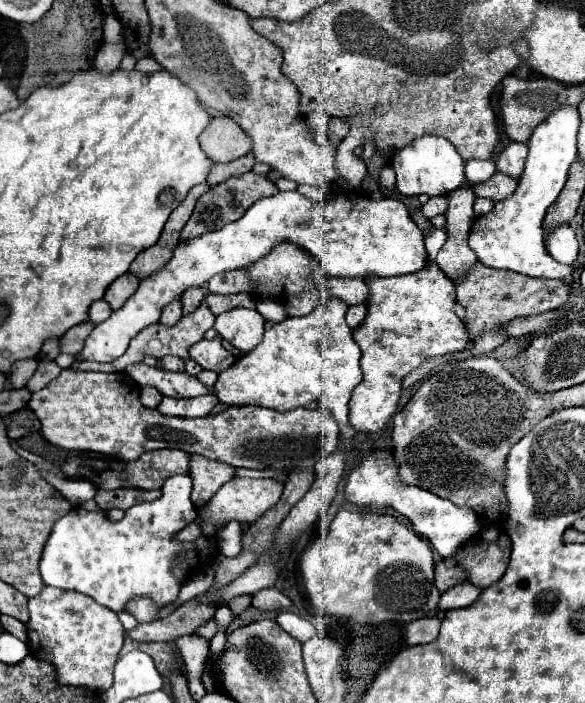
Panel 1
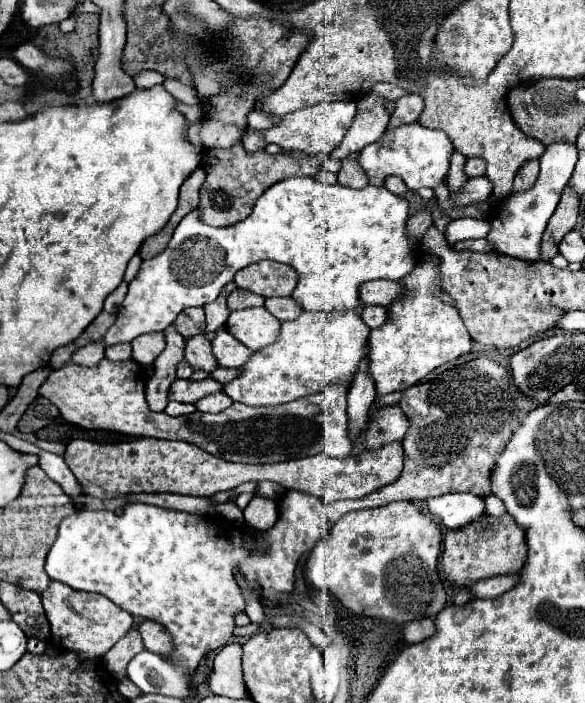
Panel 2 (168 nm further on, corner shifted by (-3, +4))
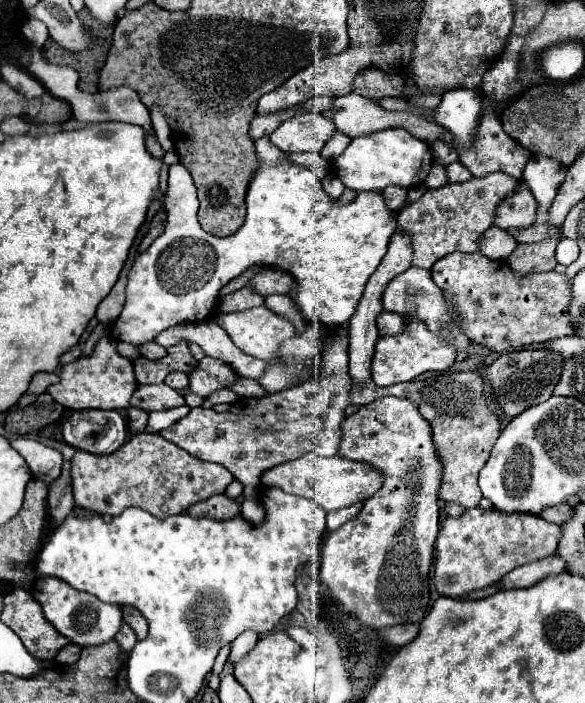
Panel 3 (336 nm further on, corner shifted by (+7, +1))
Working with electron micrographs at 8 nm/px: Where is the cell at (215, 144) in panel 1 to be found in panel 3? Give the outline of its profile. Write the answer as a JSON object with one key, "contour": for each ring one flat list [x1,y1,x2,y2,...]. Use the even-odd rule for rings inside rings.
{"contour":[[302,113,284,121,270,137,284,153,322,153,334,133,334,123,320,113]]}

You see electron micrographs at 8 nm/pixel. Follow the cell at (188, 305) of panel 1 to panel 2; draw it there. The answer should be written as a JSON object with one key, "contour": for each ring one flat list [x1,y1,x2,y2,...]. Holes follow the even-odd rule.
{"contour":[[186,308,184,312,178,314,174,324,182,332,184,338,190,338,190,336,198,334,200,330,204,330,204,310,202,308]]}

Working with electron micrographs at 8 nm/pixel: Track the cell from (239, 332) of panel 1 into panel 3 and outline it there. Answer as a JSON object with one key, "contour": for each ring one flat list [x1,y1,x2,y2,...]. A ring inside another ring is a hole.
{"contour":[[256,307,256,309,248,309,248,311,242,311,242,313,228,313,228,315,220,315,218,317,218,325,230,335,230,339,234,341,234,345,252,355,252,357,258,357,258,359,264,359,264,361,270,361,278,355,282,343,286,339,290,339,294,335,294,325,284,319,282,315,270,311,268,307]]}

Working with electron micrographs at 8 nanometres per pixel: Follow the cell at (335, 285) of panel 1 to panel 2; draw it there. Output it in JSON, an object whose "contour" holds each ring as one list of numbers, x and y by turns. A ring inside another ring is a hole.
{"contour":[[374,280,374,282,364,282,358,290,360,302,362,304,380,304,388,306,396,296,400,296,402,288,394,280]]}

